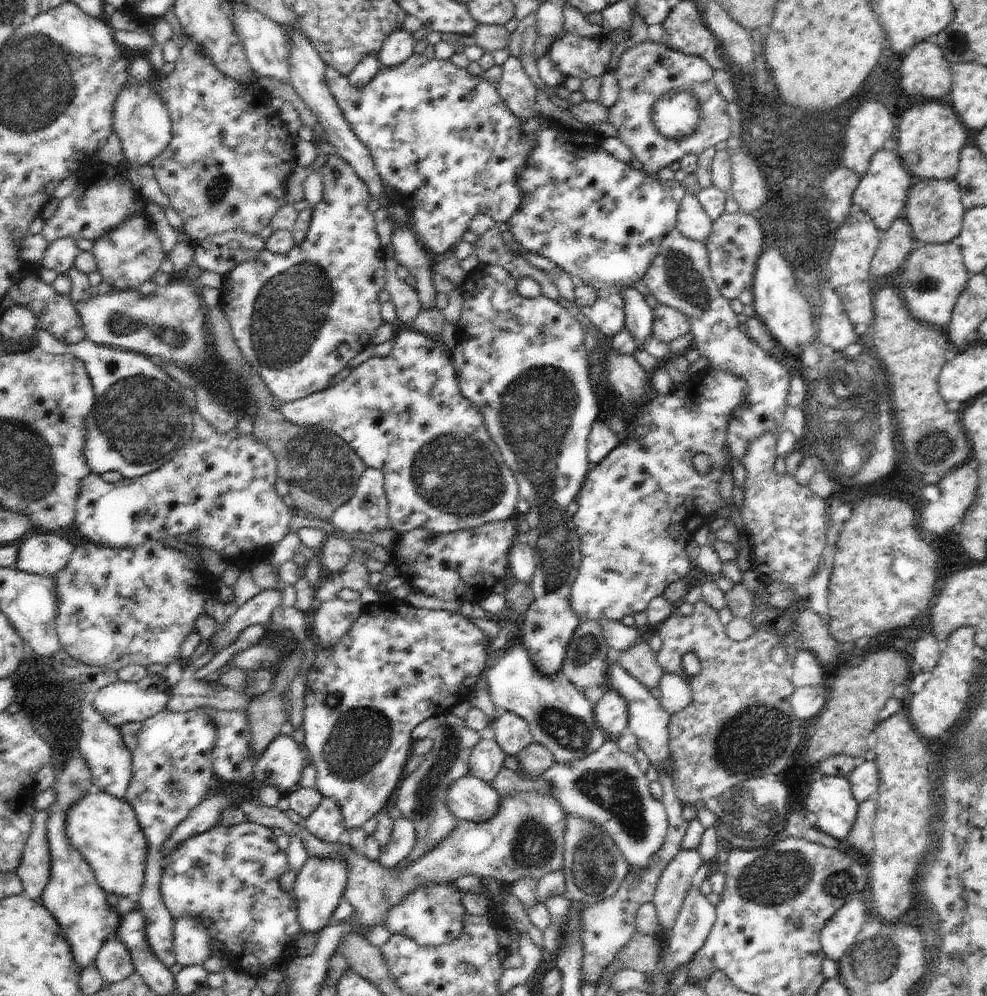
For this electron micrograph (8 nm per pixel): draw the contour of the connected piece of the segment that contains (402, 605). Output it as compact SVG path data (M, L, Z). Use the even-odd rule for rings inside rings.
M385 598L377 604L371 604L371 606L365 606L365 610L361 612L361 616L355 620L355 624L343 634L343 640L335 644L333 652L329 656L325 656L325 650L315 644L315 662L307 674L307 682L305 682L305 708L303 708L303 754L305 754L305 760L309 764L315 766L317 770L317 778L315 778L315 790L327 798L327 800L335 800L339 810L341 810L341 816L343 816L343 824L345 824L345 830L351 830L351 828L361 828L369 818L375 818L375 814L385 806L389 794L393 794L393 790L397 788L397 784L401 782L401 772L403 768L407 766L407 760L409 760L409 750L411 750L411 732L417 724L421 724L423 720L427 718L433 718L433 716L439 716L439 714L447 714L453 706L457 706L459 702L467 700L473 692L473 686L475 682L479 680L487 660L489 660L489 652L487 652L487 646L489 646L489 640L487 636L475 628L471 622L467 622L465 616L461 614L453 614L453 612L437 612L437 610L419 610L411 604L407 604L405 600L395 600L395 598Z

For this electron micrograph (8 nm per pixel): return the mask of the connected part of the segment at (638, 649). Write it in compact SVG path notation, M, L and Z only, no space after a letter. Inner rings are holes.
M643 634L641 644L623 652L617 660L623 666L623 670L627 670L633 678L637 678L647 690L657 688L663 676L663 668L657 664L657 654L647 648L647 638L651 636L655 634Z

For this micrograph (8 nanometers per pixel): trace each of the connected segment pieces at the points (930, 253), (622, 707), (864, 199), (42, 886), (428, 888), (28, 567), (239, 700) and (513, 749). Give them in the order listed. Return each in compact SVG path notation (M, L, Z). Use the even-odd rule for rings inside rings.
M925 244L917 250L911 250L903 264L899 266L897 284L899 284L899 296L905 302L905 308L909 310L911 318L923 324L929 324L933 328L943 328L951 320L951 312L955 306L957 296L961 294L963 286L967 284L967 270L963 266L961 250L951 244Z
M607 690L599 698L597 704L593 704L595 712L595 722L597 726L607 732L607 738L615 740L619 738L625 728L627 728L627 704L625 700L617 694L617 690Z
M881 148L875 152L875 156L871 156L867 172L859 178L859 182L851 194L851 204L857 206L859 212L865 212L873 220L873 224L879 232L885 232L897 216L903 216L905 200L907 200L907 194L909 194L909 188L913 186L913 182L915 182L915 178L907 172L907 168L903 166L903 162L895 154L895 150Z
M49 810L37 812L35 826L31 840L27 842L25 854L21 856L21 866L17 870L19 878L25 884L23 896L41 902L53 870L53 856L51 856L51 840L49 840L49 818L53 814Z
M453 882L447 884L423 884L423 888L411 892L403 898L403 902L387 914L385 928L391 936L405 936L415 940L419 946L443 946L453 942L463 930L465 908L461 904L459 890L455 890Z
M37 532L37 536L25 540L19 546L21 554L17 560L17 570L51 578L55 578L67 568L67 564L71 564L77 550L69 538L45 532Z
M221 688L217 698L205 696L171 696L165 704L169 712L189 712L193 708L215 708L219 712L245 712L251 702L251 694L241 694L229 688Z
M503 712L503 716L491 722L489 728L493 730L493 740L501 746L505 756L517 756L525 746L533 742L529 724L513 712Z

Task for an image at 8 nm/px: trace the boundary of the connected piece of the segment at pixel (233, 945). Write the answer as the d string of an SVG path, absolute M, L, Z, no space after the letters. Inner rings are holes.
M241 822L237 826L219 826L215 824L203 834L187 838L179 844L165 860L161 874L161 896L163 904L177 916L197 916L211 932L213 940L223 942L229 948L229 954L239 958L239 968L247 970L251 976L261 978L267 974L269 964L285 958L285 950L293 948L293 944L301 938L301 930L297 924L297 902L293 894L283 892L279 888L279 876L289 872L287 854L275 846L275 838L271 828L265 828L257 822Z

